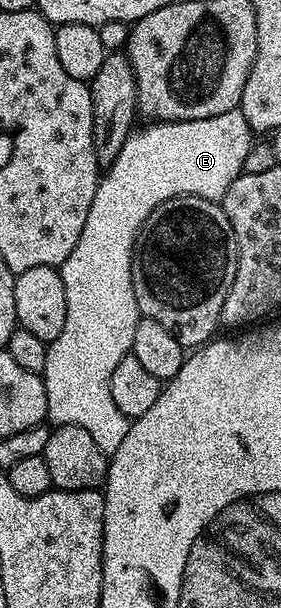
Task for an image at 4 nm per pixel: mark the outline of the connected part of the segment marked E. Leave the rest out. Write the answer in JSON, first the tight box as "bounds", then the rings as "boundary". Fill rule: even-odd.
{"bounds":[42,109,254,456],"boundary":[[[238,109],[218,113],[214,117],[195,119],[194,121],[174,121],[173,123],[152,121],[144,126],[148,127],[142,128],[141,131],[140,128],[133,130],[126,141],[126,145],[122,145],[122,153],[118,153],[115,161],[107,164],[100,183],[96,186],[94,201],[90,205],[90,213],[86,213],[86,225],[82,225],[82,237],[78,237],[78,245],[74,245],[70,257],[66,257],[66,261],[61,263],[58,268],[62,277],[62,285],[66,289],[66,325],[62,325],[62,333],[58,333],[56,340],[48,344],[46,365],[42,376],[46,389],[46,401],[48,402],[48,419],[56,425],[69,423],[70,425],[78,425],[78,429],[86,429],[86,433],[90,433],[90,437],[94,437],[98,449],[102,449],[102,453],[107,456],[116,451],[118,445],[122,445],[122,440],[128,432],[129,420],[121,416],[118,405],[114,405],[114,397],[110,397],[110,377],[114,373],[118,361],[122,361],[122,357],[126,357],[131,352],[134,329],[142,318],[132,292],[132,249],[136,245],[136,234],[142,229],[146,217],[150,217],[150,213],[154,213],[154,209],[158,209],[158,205],[162,205],[167,199],[173,199],[179,195],[193,195],[203,199],[223,200],[226,189],[230,189],[230,185],[242,174],[246,153],[250,153],[254,142],[254,132],[250,129],[250,125],[246,125],[246,117],[242,117],[242,113]]]}

